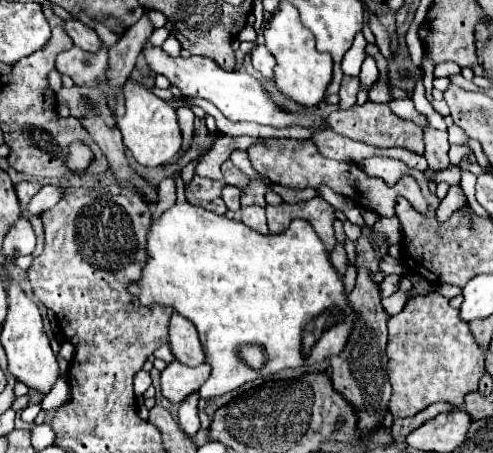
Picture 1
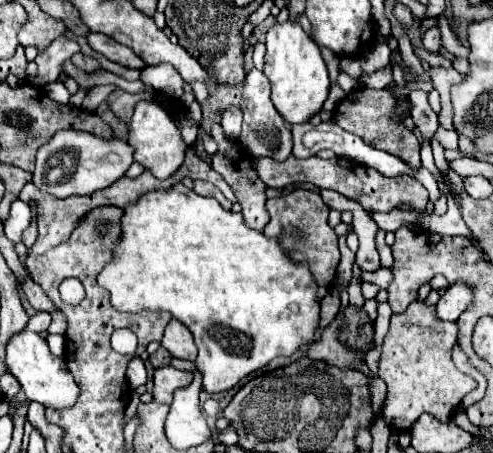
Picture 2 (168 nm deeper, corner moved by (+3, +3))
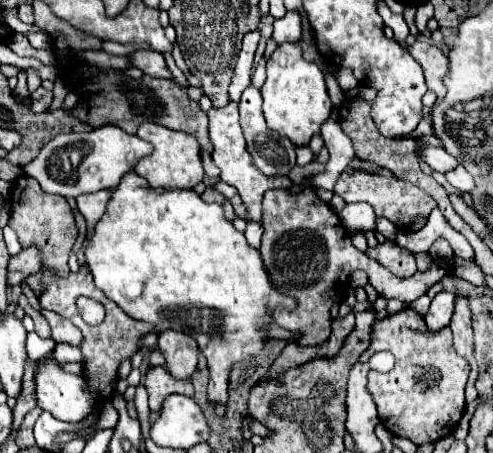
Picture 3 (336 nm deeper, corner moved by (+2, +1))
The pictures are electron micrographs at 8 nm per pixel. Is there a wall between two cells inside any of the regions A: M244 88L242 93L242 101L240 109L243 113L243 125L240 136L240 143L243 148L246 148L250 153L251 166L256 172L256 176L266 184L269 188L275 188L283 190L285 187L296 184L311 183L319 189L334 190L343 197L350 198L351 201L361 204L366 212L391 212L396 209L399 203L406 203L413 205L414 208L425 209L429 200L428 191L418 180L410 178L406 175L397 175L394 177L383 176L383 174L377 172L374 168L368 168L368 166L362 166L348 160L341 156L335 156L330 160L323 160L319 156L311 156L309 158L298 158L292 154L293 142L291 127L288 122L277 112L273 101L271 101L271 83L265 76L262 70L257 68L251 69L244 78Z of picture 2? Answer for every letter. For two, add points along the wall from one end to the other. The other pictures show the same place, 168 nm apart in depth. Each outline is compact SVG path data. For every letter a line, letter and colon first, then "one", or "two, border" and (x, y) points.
A: two, border (250, 154), (270, 155), (280, 160), (291, 154)

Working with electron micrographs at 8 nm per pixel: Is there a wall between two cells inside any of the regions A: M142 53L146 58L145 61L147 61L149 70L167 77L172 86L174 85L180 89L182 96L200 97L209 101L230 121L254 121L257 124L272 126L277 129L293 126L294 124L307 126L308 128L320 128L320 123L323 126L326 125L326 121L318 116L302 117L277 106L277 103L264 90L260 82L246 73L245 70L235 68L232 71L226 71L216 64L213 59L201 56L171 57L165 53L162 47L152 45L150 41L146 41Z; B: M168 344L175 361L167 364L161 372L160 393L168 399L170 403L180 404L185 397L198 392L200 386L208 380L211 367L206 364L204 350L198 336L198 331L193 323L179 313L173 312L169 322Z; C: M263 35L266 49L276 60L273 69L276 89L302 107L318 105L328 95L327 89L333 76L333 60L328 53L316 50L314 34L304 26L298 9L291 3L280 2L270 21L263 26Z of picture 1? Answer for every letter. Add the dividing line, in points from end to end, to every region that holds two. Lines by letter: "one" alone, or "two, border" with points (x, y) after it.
A: one
B: two, border (175, 361), (179, 360), (190, 366), (204, 362)
C: one

